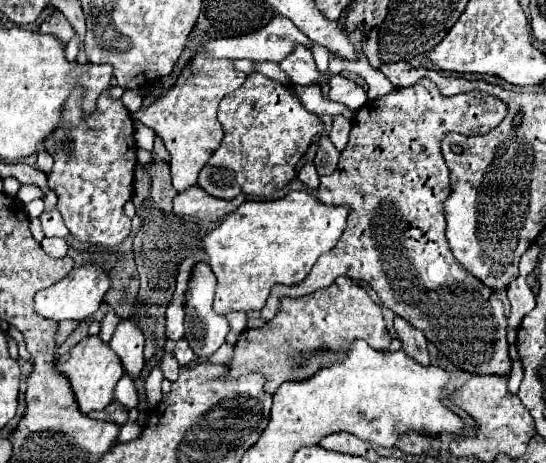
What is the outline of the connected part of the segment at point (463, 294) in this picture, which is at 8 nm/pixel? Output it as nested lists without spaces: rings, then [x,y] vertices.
[[[427,77],[419,79],[419,83],[411,85],[411,87],[405,87],[405,89],[397,89],[385,97],[379,97],[375,101],[367,101],[355,115],[353,119],[353,125],[351,125],[351,137],[349,137],[349,143],[347,147],[341,151],[341,157],[339,157],[339,163],[337,163],[337,169],[327,175],[327,177],[321,177],[321,185],[317,189],[317,197],[321,203],[325,205],[347,205],[349,207],[349,217],[347,217],[347,229],[343,231],[339,243],[329,251],[329,253],[323,253],[317,263],[313,265],[311,273],[305,277],[303,283],[299,285],[275,285],[271,289],[271,295],[265,303],[265,307],[261,309],[261,317],[265,321],[273,319],[275,313],[279,311],[279,305],[281,305],[281,299],[283,297],[291,297],[291,299],[297,299],[297,297],[303,297],[303,295],[309,295],[317,289],[325,289],[333,283],[335,277],[339,275],[345,275],[345,277],[351,277],[355,281],[367,281],[379,295],[381,303],[391,309],[393,313],[397,313],[399,317],[407,319],[413,327],[425,331],[425,337],[437,345],[437,349],[459,369],[463,371],[469,371],[473,375],[501,375],[501,377],[509,377],[511,375],[511,357],[509,357],[509,345],[507,345],[507,317],[503,313],[503,303],[497,301],[495,293],[489,291],[479,279],[475,279],[469,271],[465,271],[461,267],[461,263],[453,257],[451,249],[449,249],[449,243],[447,243],[447,237],[445,237],[445,215],[443,215],[443,203],[447,201],[447,195],[451,193],[451,175],[449,175],[449,169],[445,165],[445,159],[441,155],[441,139],[445,133],[449,131],[457,131],[457,133],[469,133],[469,135],[481,135],[481,133],[487,133],[491,131],[495,125],[499,125],[507,115],[507,107],[503,101],[499,101],[497,97],[493,95],[487,95],[483,91],[469,91],[469,93],[461,93],[461,95],[455,95],[455,97],[443,97],[439,93],[439,89],[435,87],[435,83]]]

